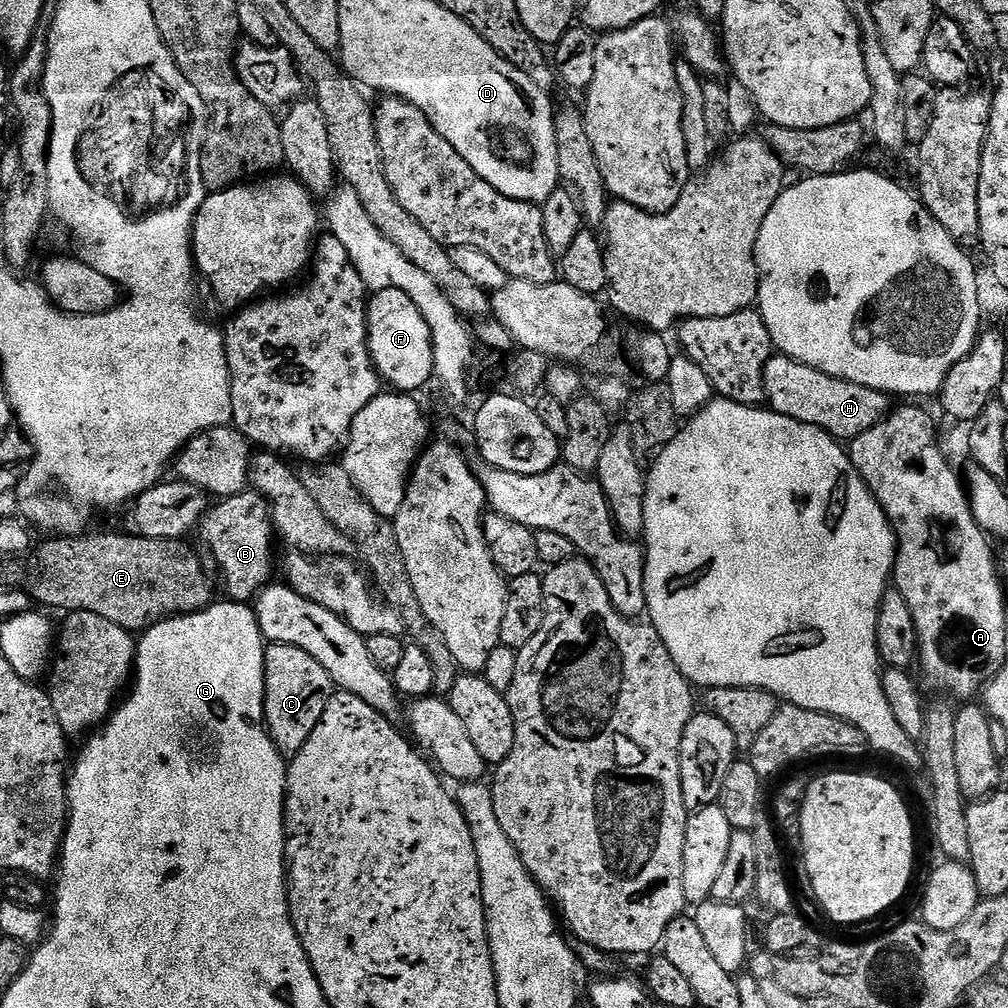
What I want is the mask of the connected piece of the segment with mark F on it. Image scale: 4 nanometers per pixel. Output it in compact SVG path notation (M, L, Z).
M387 288L375 293L367 301L368 309L368 353L372 367L385 385L391 386L397 393L416 394L434 380L434 350L429 327L422 318L422 310L410 302L402 290Z

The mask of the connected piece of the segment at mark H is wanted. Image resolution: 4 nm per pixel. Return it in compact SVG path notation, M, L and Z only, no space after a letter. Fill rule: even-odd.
M779 354L768 360L763 371L763 386L771 411L806 425L818 426L841 442L851 442L858 434L870 430L870 426L882 422L890 411L889 393L822 374L813 367Z

